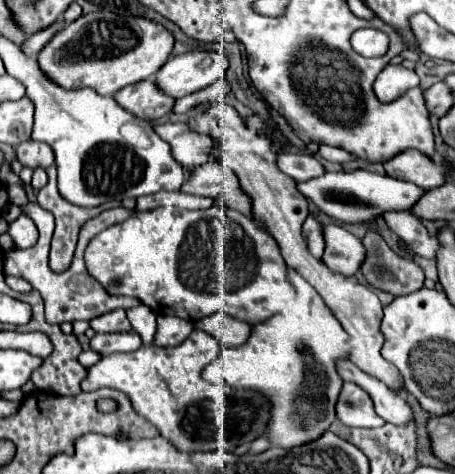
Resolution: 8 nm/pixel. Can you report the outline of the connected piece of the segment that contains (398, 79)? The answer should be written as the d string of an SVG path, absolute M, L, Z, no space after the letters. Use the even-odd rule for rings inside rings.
M389 64L377 76L373 88L381 102L391 102L391 100L399 98L403 92L407 92L409 88L415 88L417 84L419 84L419 76L413 70Z

